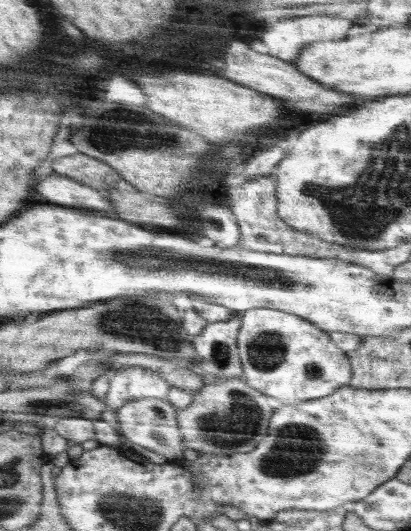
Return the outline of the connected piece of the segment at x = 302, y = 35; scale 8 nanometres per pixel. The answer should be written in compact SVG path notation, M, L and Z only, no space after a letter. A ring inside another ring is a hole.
M297 16L267 24L264 27L265 32L261 34L261 42L269 48L267 54L291 63L297 58L302 48L309 43L345 39L351 24L353 23L349 22L347 18L335 18L334 16Z

